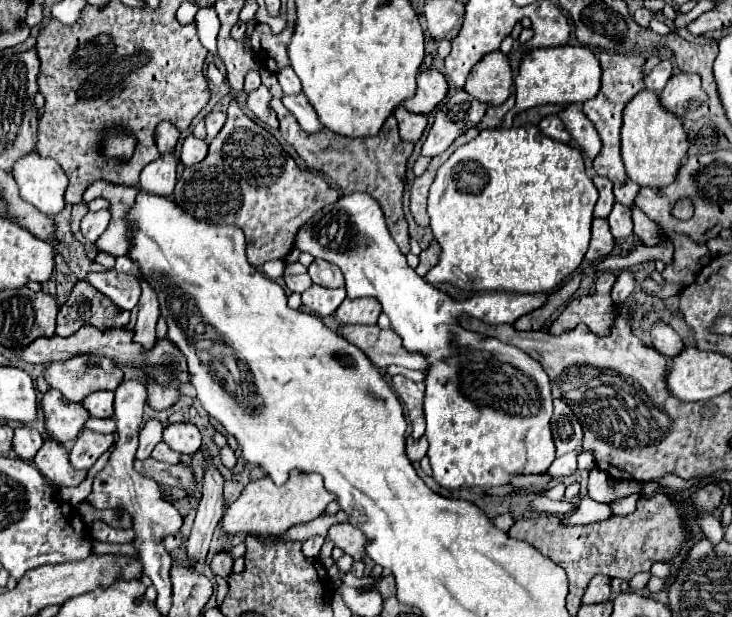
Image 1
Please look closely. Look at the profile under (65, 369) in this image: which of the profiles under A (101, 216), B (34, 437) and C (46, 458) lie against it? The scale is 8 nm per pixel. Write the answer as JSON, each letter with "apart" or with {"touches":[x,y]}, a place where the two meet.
{"A":"apart","B":"apart","C":"apart"}

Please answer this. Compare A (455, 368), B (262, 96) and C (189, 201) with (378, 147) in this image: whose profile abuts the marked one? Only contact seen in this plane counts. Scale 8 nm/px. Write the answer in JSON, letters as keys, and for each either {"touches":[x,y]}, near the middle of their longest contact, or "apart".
{"A":{"touches":[383,216]},"B":{"touches":[275,113]},"C":{"touches":[326,179]}}

